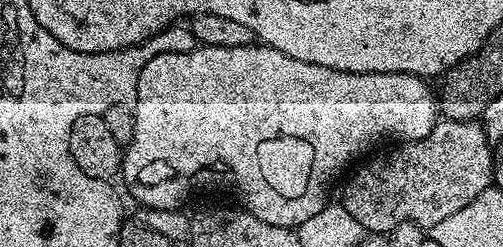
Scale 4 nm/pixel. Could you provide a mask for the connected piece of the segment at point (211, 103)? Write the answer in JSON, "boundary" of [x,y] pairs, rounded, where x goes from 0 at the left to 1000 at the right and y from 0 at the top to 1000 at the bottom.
{"boundary":[[[392,182],[380,206],[344,206],[320,215],[304,231],[280,279],[276,324],[268,348],[264,389],[264,445],[268,453],[268,518],[264,571],[250,583],[245,615],[245,672],[241,725],[252,741],[276,741],[268,757],[268,806],[284,846],[320,846],[346,854],[362,842],[372,806],[372,773],[390,757],[396,773],[461,773],[475,802],[473,834],[493,854],[497,870],[511,870],[527,911],[551,911],[592,927],[614,879],[638,862],[638,846],[652,834],[650,769],[658,737],[712,636],[720,611],[730,611],[738,579],[753,579],[759,563],[785,563],[799,579],[837,571],[851,555],[867,498],[875,494],[877,453],[863,364],[849,356],[851,324],[831,304],[805,296],[686,296],[664,287],[652,271],[590,247],[567,215],[529,182],[501,182],[495,190],[406,190]]]}

